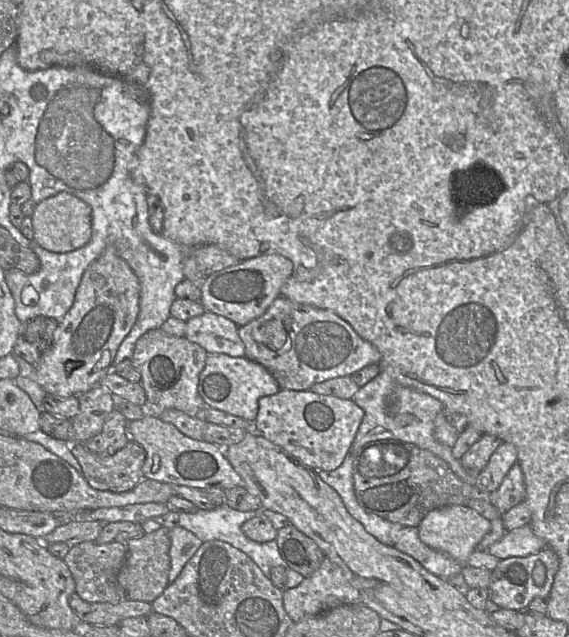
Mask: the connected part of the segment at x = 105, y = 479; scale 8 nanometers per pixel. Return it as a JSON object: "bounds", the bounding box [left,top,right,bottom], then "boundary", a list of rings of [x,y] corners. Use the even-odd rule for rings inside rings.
{"bounds":[70,440,146,493],"boundary":[[[133,440],[110,456],[92,454],[75,441],[70,446],[82,467],[83,477],[96,490],[123,493],[133,489],[144,478],[142,466],[146,452]]]}

